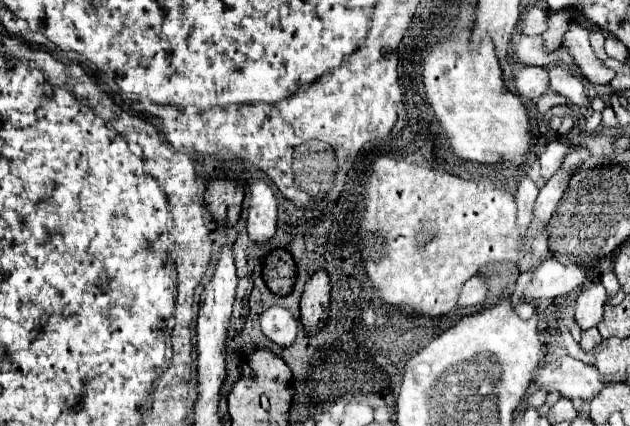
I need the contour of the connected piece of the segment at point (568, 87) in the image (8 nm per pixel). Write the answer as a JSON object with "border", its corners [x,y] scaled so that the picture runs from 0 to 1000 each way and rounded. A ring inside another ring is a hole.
{"border":[[[892,155],[870,160],[870,174],[873,174],[873,202],[876,202],[876,211],[883,211],[892,225],[898,225],[908,244],[921,249],[927,277],[933,277],[940,263],[937,263],[937,235],[933,235],[930,216],[927,216],[924,188],[914,183],[911,174],[905,174],[905,164],[898,164]]]}

